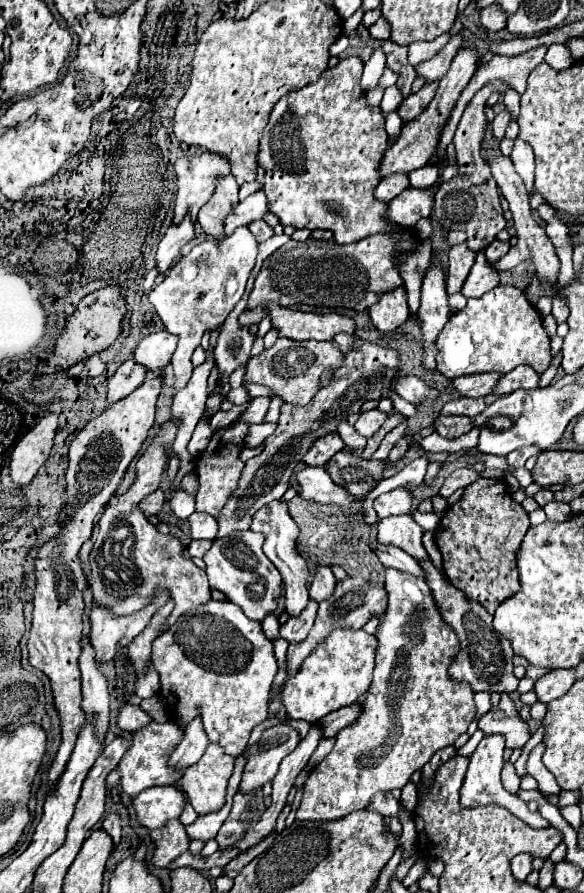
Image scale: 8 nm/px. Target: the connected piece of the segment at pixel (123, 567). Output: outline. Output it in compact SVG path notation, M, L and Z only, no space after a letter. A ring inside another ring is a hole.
M177 419L163 423L159 433L149 443L147 451L137 459L133 485L123 495L115 495L111 505L107 505L97 521L99 533L91 553L91 589L93 599L101 607L111 607L115 613L133 613L137 609L143 609L153 599L153 593L157 589L169 589L171 599L175 601L175 609L167 621L167 627L171 627L179 615L211 601L211 587L205 569L199 569L193 561L187 561L181 541L173 535L159 533L157 527L149 523L149 519L137 507L141 499L159 489L165 465L169 461L169 451L177 435L177 425Z

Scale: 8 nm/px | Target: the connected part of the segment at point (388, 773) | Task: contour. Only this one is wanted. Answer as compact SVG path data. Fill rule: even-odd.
M387 569L385 571L385 589L387 589L387 595L389 595L389 603L387 603L387 617L377 633L379 637L379 647L377 647L377 657L375 657L375 671L373 671L373 683L371 683L371 689L369 689L369 695L365 697L363 701L363 715L353 723L349 725L347 729L341 729L341 733L335 737L337 743L333 747L333 751L327 755L327 759L323 763L317 765L315 771L311 771L309 779L305 781L305 795L303 795L303 801L301 801L301 807L297 809L297 819L301 821L329 821L329 819L339 819L339 817L345 817L357 809L367 809L371 797L377 793L377 791L393 791L393 789L401 789L413 775L413 771L421 769L439 749L447 747L447 745L453 745L459 735L463 735L471 723L471 719L475 717L475 703L473 703L473 689L469 683L465 681L453 681L451 675L449 675L449 667L451 663L455 661L455 657L459 655L459 637L457 633L441 619L441 613L437 609L437 603L433 601L433 591L429 589L427 581L423 577L409 577L409 573L397 573L397 569Z

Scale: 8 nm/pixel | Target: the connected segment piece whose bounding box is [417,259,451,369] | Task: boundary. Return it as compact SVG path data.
M431 259L431 269L427 271L421 287L421 307L419 307L421 331L423 331L423 347L425 357L423 365L427 369L435 369L435 337L443 329L445 319L451 315L451 307L447 303L445 291L445 273L437 259Z

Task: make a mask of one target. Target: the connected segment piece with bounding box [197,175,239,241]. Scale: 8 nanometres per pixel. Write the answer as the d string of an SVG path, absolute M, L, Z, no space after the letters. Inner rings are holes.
M229 175L229 177L223 177L217 183L217 189L215 189L213 197L201 207L199 217L197 217L197 223L201 225L201 231L209 239L213 239L213 241L225 239L225 231L223 231L225 217L239 203L237 195L239 195L239 185L237 185L235 177Z

